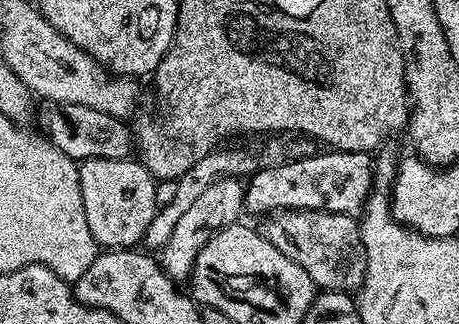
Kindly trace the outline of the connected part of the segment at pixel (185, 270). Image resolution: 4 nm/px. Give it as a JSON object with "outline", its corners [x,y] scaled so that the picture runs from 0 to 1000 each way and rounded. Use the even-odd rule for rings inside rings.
{"outline":[[[479,546],[440,590],[440,602],[399,657],[397,676],[379,698],[379,716],[353,772],[353,815],[359,843],[386,873],[407,870],[418,849],[418,827],[440,775],[440,762],[466,719],[495,694],[516,691],[523,657],[534,654],[532,590],[536,571],[521,546]],[[357,790],[357,793],[355,793]]]}

